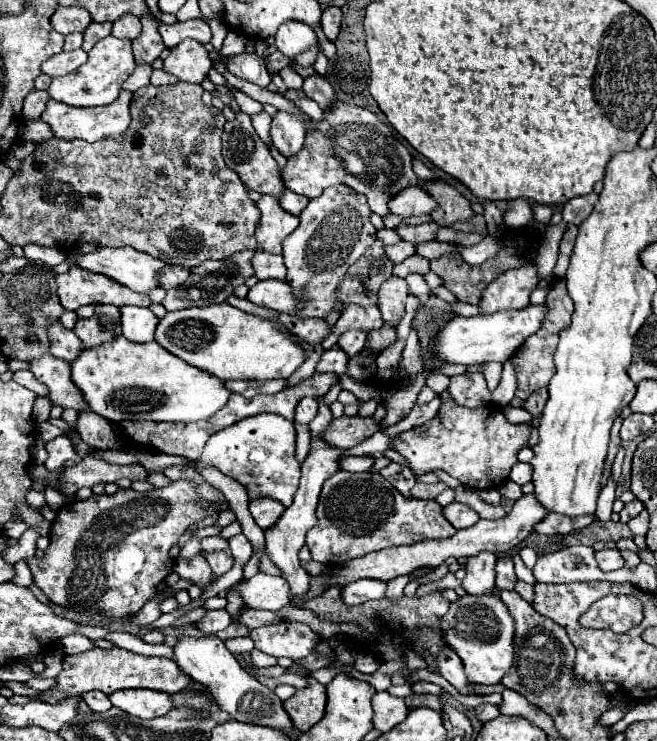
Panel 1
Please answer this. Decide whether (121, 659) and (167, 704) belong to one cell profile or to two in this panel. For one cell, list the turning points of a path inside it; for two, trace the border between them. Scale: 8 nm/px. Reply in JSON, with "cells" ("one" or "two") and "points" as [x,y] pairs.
{"cells":"two","points":[[109,695],[113,694],[113,692],[117,692],[117,690],[135,688],[151,689],[154,691],[166,692],[167,694],[172,695]]}

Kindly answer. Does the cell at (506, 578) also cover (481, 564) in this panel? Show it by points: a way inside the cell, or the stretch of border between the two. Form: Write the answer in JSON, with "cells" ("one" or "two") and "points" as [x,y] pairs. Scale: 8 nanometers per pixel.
{"cells":"two","points":[[497,590],[496,565],[498,557]]}

